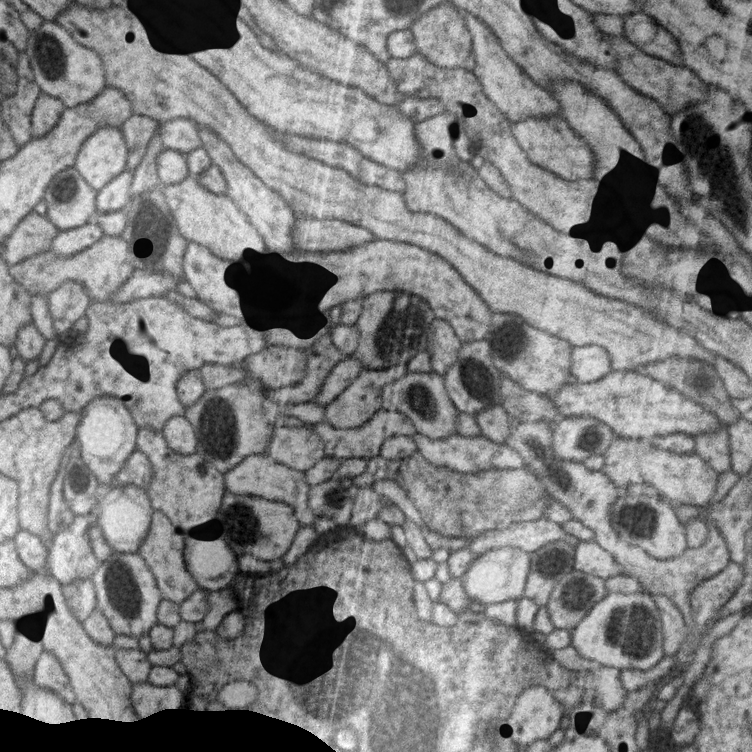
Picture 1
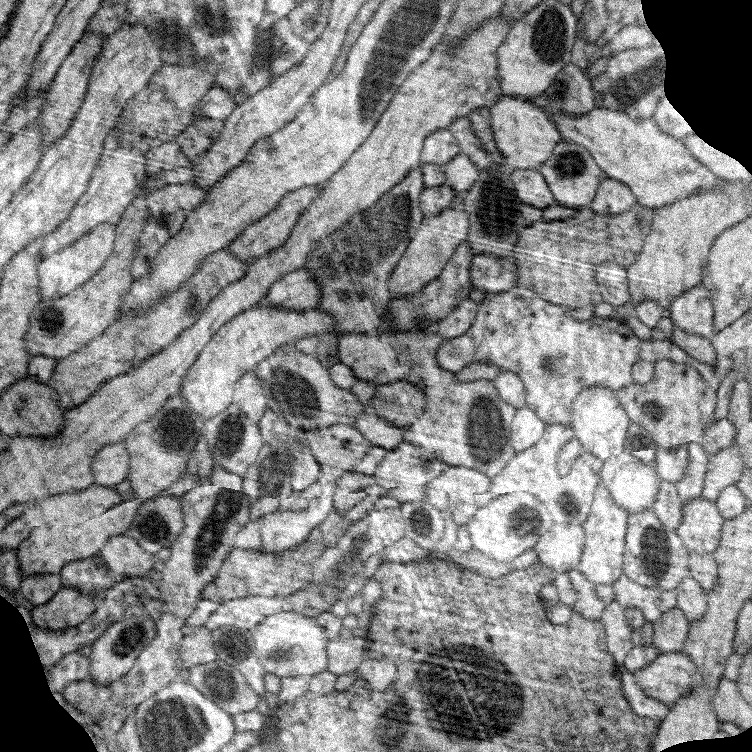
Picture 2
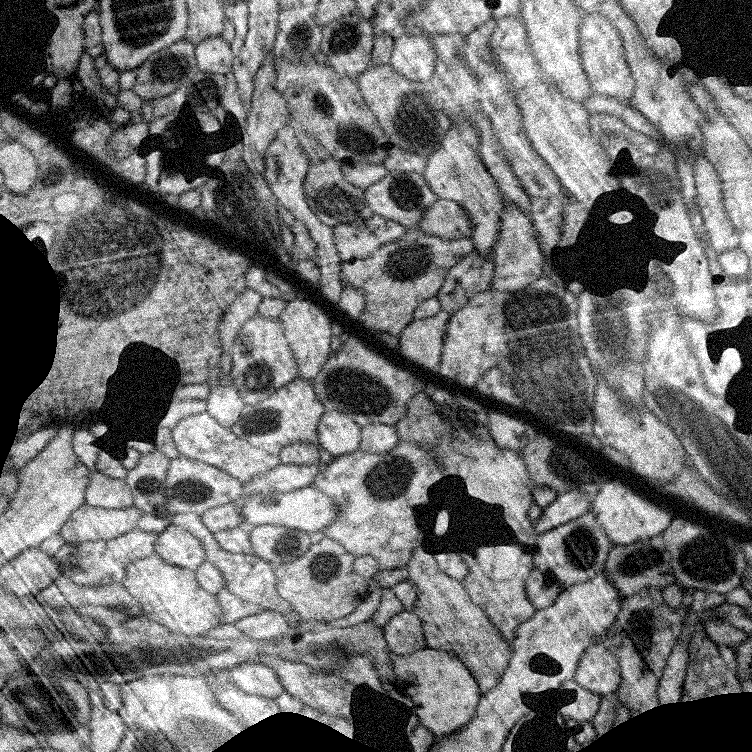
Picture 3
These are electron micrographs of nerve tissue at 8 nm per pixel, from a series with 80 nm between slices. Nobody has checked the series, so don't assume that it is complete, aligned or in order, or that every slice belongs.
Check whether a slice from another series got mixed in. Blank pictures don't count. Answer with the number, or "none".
none

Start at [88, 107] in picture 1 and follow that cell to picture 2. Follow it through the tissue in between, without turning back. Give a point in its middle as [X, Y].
[657, 168]

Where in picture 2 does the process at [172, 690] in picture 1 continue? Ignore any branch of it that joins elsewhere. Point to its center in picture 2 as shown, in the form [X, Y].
[671, 674]

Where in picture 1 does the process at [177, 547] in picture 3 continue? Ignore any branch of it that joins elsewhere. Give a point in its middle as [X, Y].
[71, 557]

